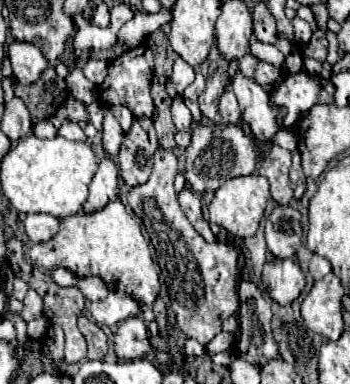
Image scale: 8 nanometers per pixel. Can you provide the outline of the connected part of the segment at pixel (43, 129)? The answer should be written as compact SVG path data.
M48 119L36 123L32 131L34 131L34 135L40 137L40 139L48 139L48 137L54 137L54 135L56 135L56 127L54 127Z

